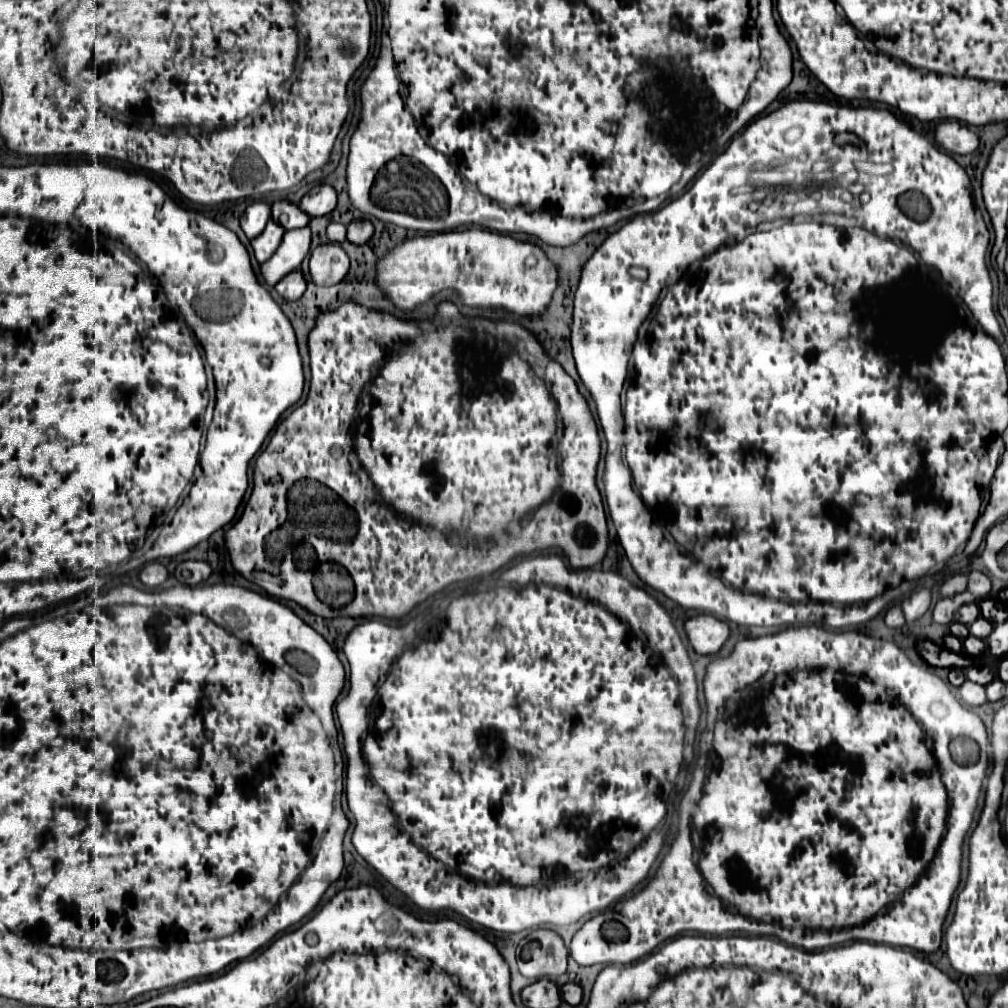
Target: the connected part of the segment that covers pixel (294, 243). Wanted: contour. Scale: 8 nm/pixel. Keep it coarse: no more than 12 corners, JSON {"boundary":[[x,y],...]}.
{"boundary":[[308,227],[286,231],[274,257],[262,263],[274,287],[298,269],[310,249]]}

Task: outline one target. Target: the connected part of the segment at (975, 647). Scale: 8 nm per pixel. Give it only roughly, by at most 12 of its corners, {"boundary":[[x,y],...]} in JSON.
{"boundary":[[968,635],[964,651],[978,657],[986,651],[986,641]]}

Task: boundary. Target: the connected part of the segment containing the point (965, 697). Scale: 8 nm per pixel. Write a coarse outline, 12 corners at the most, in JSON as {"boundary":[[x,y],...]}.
{"boundary":[[968,679],[960,687],[960,699],[970,707],[988,701],[986,689]]}

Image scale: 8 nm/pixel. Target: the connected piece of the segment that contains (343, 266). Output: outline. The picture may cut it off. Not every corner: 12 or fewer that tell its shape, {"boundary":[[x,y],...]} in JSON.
{"boundary":[[338,243],[318,245],[310,255],[316,285],[336,285],[348,273]]}

